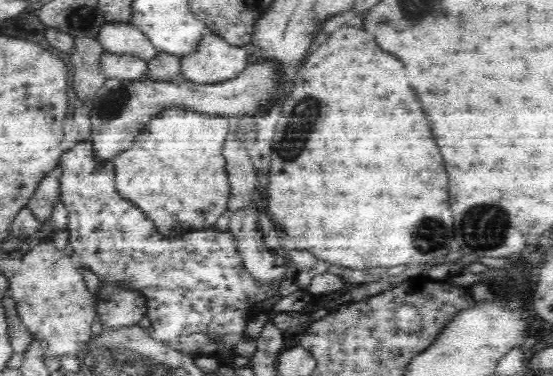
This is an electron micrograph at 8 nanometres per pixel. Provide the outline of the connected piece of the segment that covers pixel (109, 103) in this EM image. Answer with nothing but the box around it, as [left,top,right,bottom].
[91,64,274,164]

